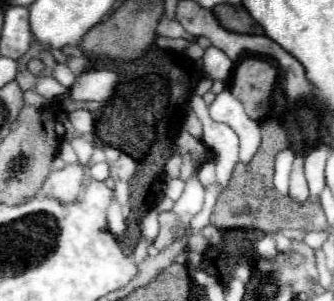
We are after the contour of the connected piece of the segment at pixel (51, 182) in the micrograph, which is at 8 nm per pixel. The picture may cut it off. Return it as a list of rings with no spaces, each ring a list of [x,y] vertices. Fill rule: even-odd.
[[[68,164],[62,170],[50,172],[42,186],[44,196],[52,196],[60,202],[76,202],[82,192],[84,170],[80,164]]]

